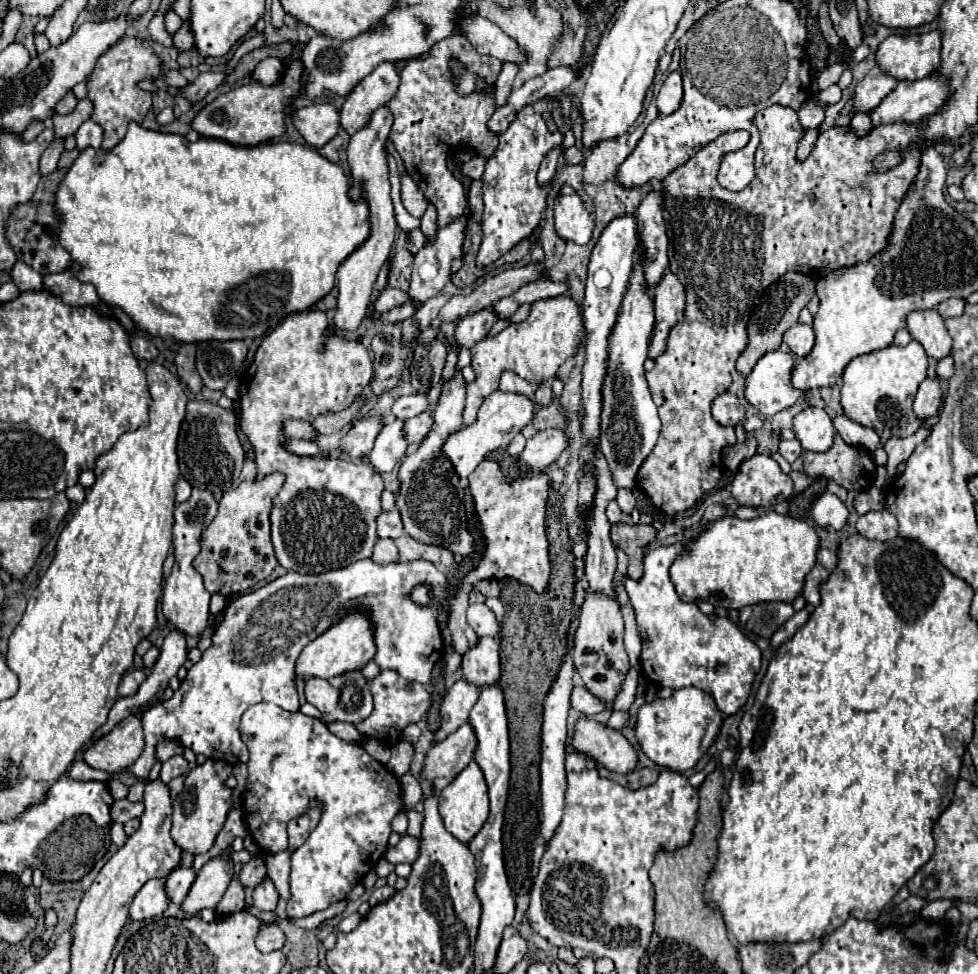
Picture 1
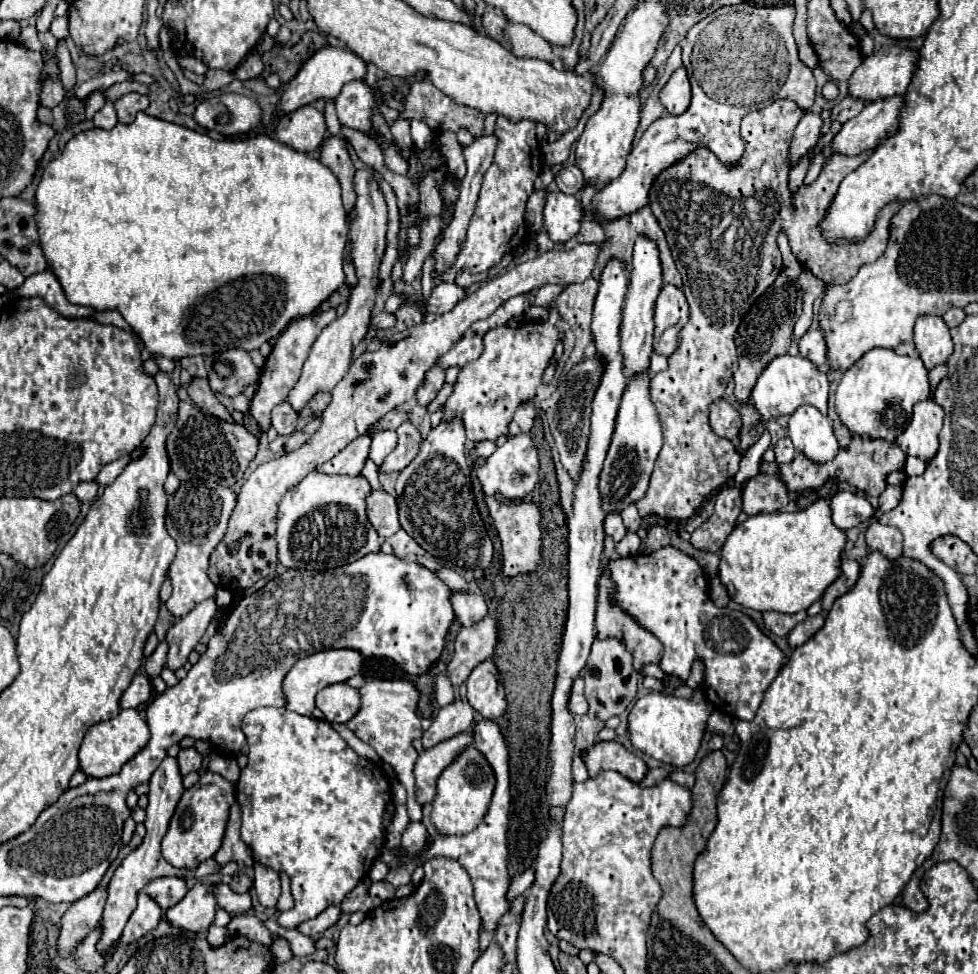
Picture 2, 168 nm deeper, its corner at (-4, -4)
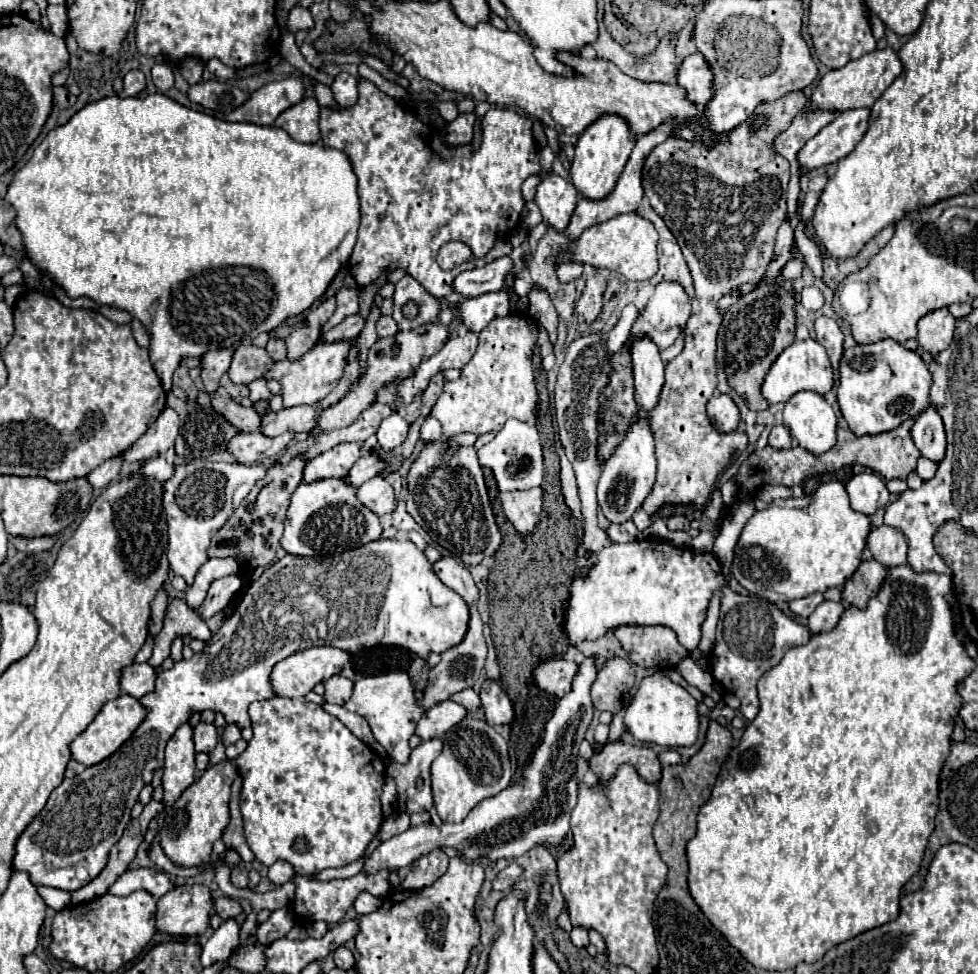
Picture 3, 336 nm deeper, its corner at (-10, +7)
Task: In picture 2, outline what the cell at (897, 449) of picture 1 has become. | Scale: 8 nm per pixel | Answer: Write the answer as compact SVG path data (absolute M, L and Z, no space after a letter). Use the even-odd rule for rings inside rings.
M920 316L916 320L914 344L926 370L944 364L954 350L948 326L940 316Z

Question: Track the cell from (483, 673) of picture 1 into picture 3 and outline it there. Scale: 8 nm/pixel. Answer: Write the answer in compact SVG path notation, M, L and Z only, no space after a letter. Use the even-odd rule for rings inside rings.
M486 681L480 691L482 709L486 715L486 721L490 725L510 725L514 721L514 709L512 701L504 693L498 681Z

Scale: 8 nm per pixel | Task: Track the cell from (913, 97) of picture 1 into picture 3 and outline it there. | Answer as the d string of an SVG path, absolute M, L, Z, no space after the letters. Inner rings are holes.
M850 109L838 113L838 117L822 127L798 153L800 173L832 165L846 157L862 139L868 129L870 109Z

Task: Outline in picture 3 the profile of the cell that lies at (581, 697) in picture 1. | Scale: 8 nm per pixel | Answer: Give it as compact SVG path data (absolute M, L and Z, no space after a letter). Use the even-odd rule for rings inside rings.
M552 657L536 665L536 669L532 671L532 679L540 689L556 697L564 697L564 693L570 691L570 683L576 671L578 671L578 665L574 661Z

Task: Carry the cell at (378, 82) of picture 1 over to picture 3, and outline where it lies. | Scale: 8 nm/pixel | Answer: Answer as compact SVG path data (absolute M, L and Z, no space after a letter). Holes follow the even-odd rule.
M338 73L332 83L332 95L340 107L350 107L358 99L358 81L348 73Z

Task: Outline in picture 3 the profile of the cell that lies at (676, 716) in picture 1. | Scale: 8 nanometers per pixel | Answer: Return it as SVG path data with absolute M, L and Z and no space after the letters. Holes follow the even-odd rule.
M656 671L642 679L636 695L624 713L624 725L634 739L662 747L694 745L698 739L698 709L696 699L680 685L672 683L664 671Z

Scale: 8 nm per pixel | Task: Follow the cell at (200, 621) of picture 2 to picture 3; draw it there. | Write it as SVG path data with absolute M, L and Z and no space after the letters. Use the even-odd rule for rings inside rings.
M228 575L228 577L222 577L222 579L214 581L208 589L208 595L206 595L202 607L198 609L198 615L202 619L208 619L208 617L216 615L218 611L222 611L230 603L232 595L240 587L242 587L242 577L240 575Z

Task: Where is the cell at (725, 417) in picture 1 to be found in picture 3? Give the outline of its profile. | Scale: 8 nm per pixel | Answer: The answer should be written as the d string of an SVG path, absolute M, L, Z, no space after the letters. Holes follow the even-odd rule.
M716 393L708 401L708 417L718 433L732 433L738 427L740 413L736 403L726 393Z

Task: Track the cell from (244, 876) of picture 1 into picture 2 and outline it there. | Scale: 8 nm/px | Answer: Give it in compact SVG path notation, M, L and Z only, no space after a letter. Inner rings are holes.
M244 872L234 874L234 876L232 876L232 882L230 882L230 888L232 888L234 892L248 892L248 890L252 888L252 880L250 880Z

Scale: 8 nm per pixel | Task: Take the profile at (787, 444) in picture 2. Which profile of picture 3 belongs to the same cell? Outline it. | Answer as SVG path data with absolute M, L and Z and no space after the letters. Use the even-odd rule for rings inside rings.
M784 425L772 427L770 437L768 437L768 445L770 445L772 449L790 449L790 445L792 445L790 431L788 431Z

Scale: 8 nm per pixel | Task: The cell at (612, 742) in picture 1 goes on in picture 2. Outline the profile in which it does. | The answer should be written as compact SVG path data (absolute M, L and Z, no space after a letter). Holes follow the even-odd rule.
M616 740L596 742L592 750L586 752L584 762L586 762L590 776L596 776L600 770L614 770L632 782L640 782L648 770L640 756L626 750Z

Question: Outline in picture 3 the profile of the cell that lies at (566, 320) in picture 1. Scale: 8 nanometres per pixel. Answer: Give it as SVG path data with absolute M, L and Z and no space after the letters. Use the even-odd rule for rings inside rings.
M516 315L494 319L482 333L478 333L478 349L474 357L462 369L458 381L448 381L444 385L444 391L430 413L442 423L442 435L446 439L464 431L474 435L500 431L510 417L526 423L534 419L538 395L534 385L532 349L540 339L544 339L544 353L550 353L552 343L538 323L530 317Z

